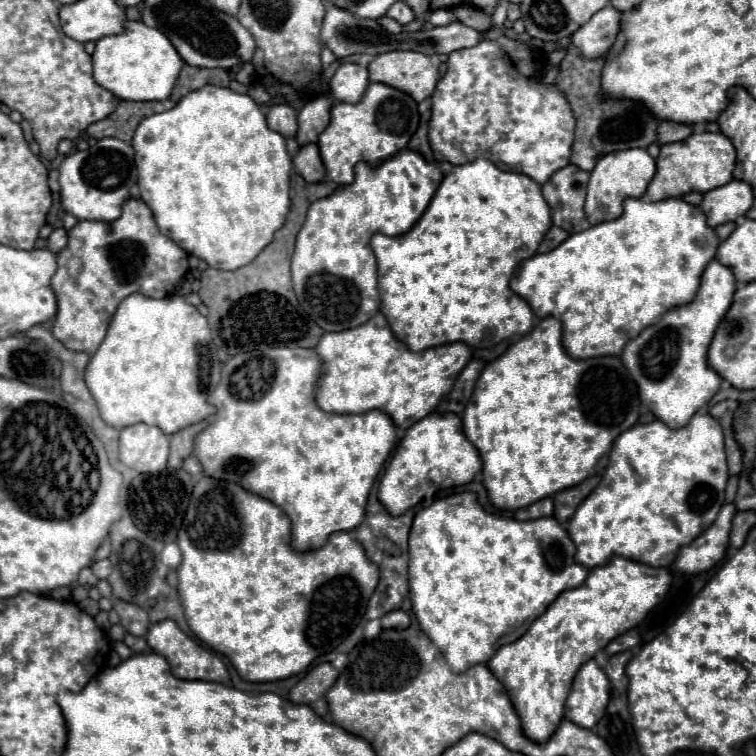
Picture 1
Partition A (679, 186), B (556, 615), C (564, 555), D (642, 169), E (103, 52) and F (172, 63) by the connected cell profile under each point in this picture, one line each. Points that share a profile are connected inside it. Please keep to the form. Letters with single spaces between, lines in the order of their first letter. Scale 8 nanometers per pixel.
A
B
C
D
E F

